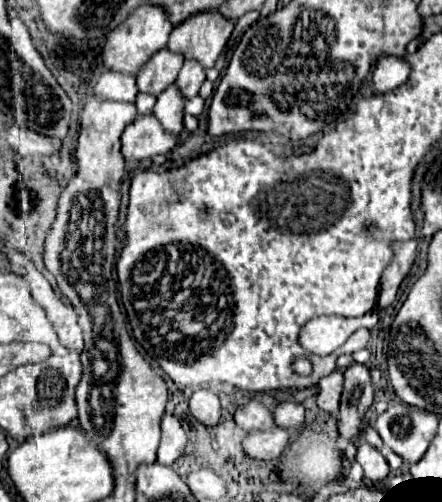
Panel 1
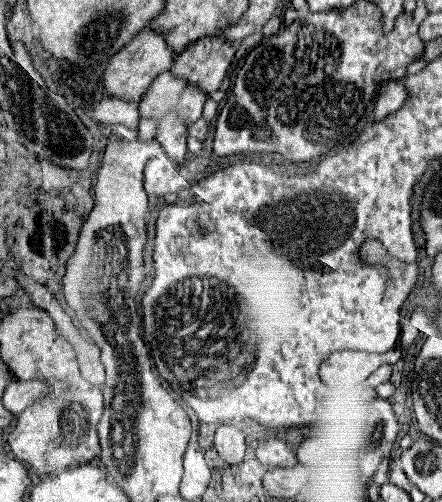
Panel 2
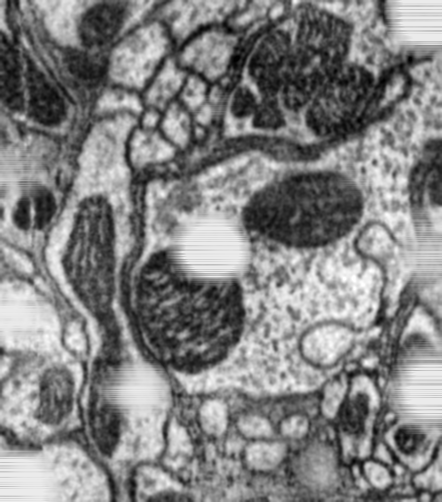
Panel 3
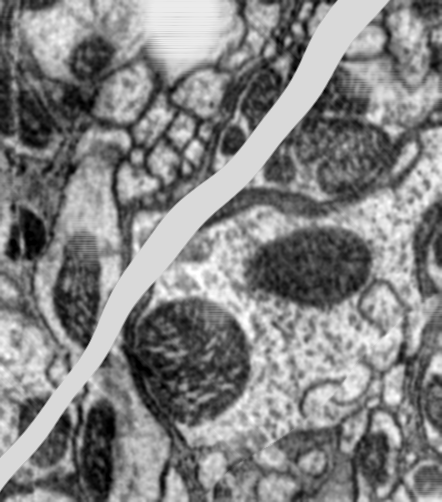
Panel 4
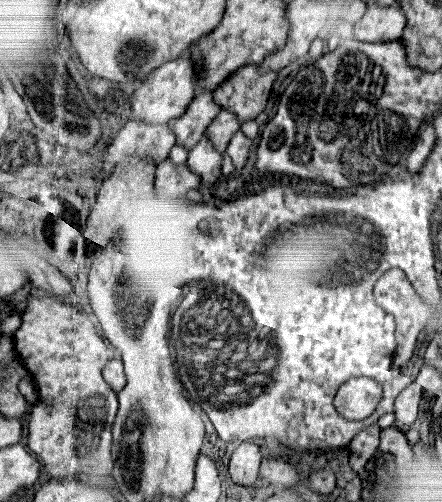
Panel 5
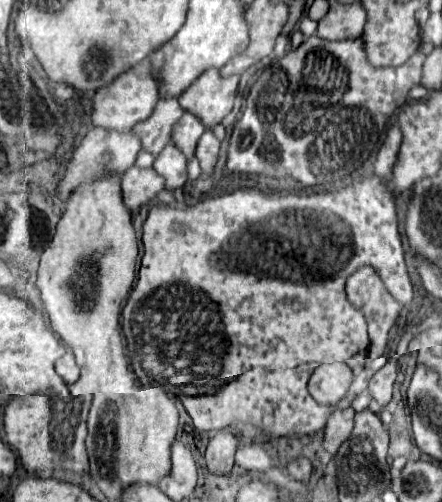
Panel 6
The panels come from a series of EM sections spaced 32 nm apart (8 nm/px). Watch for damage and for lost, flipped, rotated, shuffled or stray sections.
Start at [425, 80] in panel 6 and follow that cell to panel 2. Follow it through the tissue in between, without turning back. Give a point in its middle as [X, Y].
[436, 25]

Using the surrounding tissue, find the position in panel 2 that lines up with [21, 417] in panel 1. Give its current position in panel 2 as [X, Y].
[44, 451]

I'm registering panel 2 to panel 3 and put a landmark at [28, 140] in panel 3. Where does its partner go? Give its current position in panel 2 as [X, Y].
[43, 170]

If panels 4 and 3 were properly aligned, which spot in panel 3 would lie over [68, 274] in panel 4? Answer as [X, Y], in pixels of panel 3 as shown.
[80, 242]

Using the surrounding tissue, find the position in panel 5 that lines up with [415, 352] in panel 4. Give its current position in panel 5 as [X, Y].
[407, 361]

